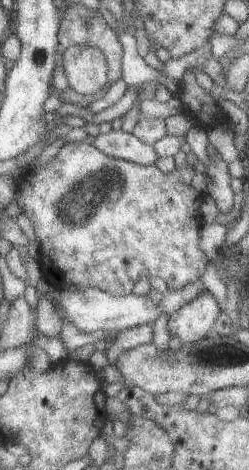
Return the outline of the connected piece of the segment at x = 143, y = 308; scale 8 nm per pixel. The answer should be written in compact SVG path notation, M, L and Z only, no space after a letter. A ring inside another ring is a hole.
M201 278L178 291L169 288L163 299L160 302L155 302L153 298L149 297L149 294L140 296L131 293L121 296L93 287L79 289L71 286L69 290L59 292L58 302L61 314L65 314L66 320L77 326L79 330L87 333L104 330L116 335L121 331L141 325L155 324L164 314L172 317L184 306L197 300L207 290L208 288Z

